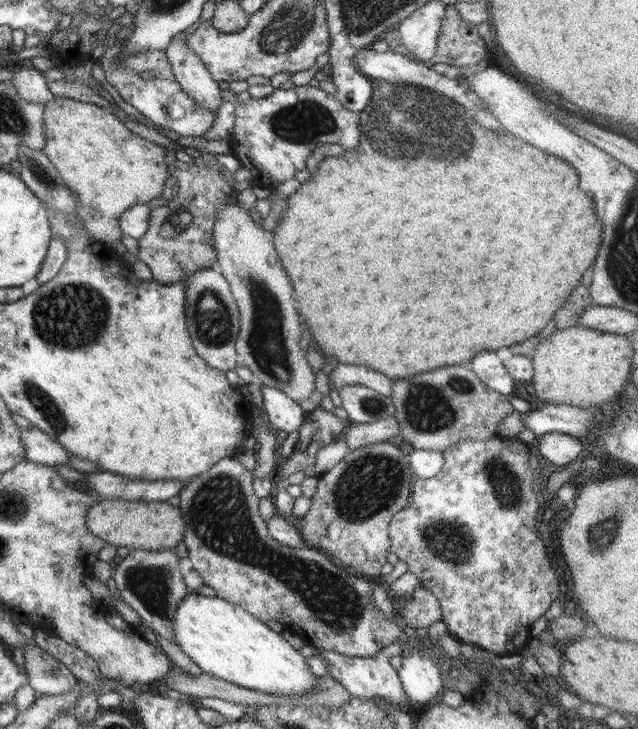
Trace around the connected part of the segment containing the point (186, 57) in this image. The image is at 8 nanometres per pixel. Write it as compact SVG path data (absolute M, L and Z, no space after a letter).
M181 33L171 38L170 44L164 50L167 61L184 92L192 100L212 111L220 122L218 108L223 101L220 96L221 89L202 59L188 46L187 35Z

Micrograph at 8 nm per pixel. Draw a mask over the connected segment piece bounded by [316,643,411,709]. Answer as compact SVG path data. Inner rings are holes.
M395 643L380 650L376 657L371 658L343 656L323 649L316 649L316 656L322 657L330 663L330 677L342 684L352 697L379 700L406 709L411 703L404 693L404 687L402 687L396 668L393 668L389 662L390 658L401 655L401 652L401 646Z

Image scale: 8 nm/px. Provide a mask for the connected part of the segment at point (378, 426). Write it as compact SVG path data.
M387 416L365 423L350 423L346 426L342 439L347 443L349 450L356 450L374 442L394 442L401 434L396 417Z

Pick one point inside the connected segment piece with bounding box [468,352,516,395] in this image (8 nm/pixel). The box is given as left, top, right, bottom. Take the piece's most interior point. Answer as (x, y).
(487, 365)

